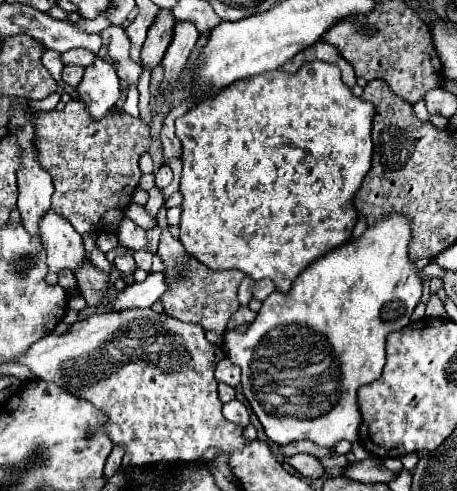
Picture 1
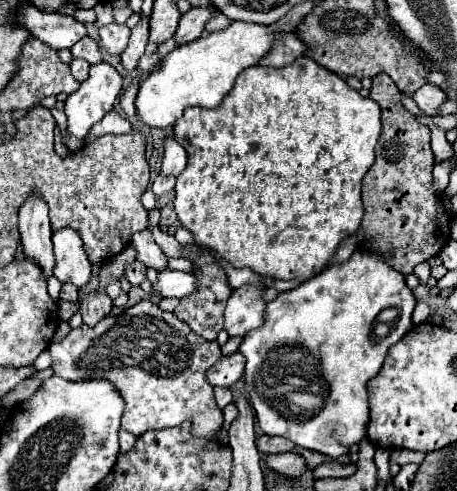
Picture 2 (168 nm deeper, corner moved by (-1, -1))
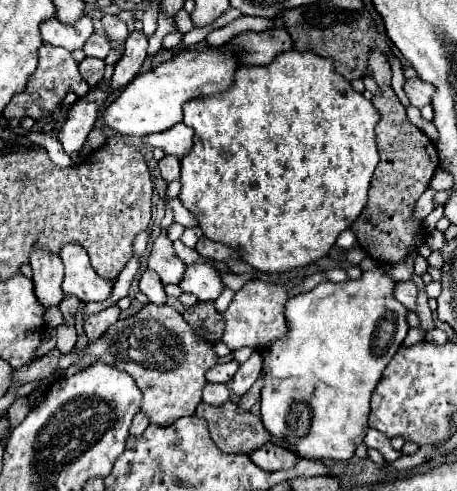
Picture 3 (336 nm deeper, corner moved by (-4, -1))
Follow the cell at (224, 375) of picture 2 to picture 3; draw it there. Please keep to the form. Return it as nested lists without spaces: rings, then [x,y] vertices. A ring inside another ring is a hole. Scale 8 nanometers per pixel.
[[[228,361],[224,365],[214,365],[210,371],[206,371],[206,379],[210,383],[228,383],[236,371],[238,371],[238,363]]]

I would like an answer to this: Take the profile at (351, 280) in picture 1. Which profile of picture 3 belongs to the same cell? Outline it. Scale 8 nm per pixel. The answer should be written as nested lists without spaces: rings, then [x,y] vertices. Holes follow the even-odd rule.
[[[380,269],[362,273],[360,279],[344,283],[320,283],[308,293],[300,293],[286,303],[288,335],[262,351],[268,367],[262,389],[262,423],[270,435],[282,439],[298,457],[348,461],[368,431],[370,397],[406,333],[408,309],[392,295],[394,281]]]

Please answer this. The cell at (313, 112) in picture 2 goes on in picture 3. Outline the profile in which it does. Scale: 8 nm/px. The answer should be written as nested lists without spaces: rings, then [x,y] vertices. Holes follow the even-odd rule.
[[[292,49],[292,51],[276,55],[270,65],[262,65],[262,67],[242,65],[234,73],[234,83],[228,91],[184,103],[184,123],[194,129],[194,145],[184,155],[184,159],[180,159],[180,183],[182,183],[180,201],[190,213],[194,213],[194,217],[198,217],[202,233],[208,239],[234,247],[242,255],[242,259],[258,271],[286,273],[290,269],[310,265],[316,259],[328,255],[328,251],[336,243],[336,237],[358,219],[358,215],[362,213],[366,205],[370,179],[378,165],[378,151],[376,151],[376,137],[374,137],[374,127],[378,121],[380,121],[380,113],[372,105],[372,101],[356,93],[352,85],[334,71],[332,59],[318,57],[312,51],[298,53]]]

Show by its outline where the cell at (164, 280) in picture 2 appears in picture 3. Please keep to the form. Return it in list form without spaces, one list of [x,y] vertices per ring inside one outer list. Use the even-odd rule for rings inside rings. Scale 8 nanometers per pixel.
[[[192,263],[186,267],[184,279],[180,283],[184,293],[194,293],[200,301],[214,301],[224,291],[220,271],[210,263]]]

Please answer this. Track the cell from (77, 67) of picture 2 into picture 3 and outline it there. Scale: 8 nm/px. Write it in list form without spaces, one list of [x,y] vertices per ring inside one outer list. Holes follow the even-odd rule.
[[[86,57],[78,67],[80,67],[80,73],[82,73],[84,81],[86,81],[90,87],[96,87],[96,85],[102,81],[102,77],[104,77],[104,67],[106,67],[106,63],[104,63],[102,59]]]

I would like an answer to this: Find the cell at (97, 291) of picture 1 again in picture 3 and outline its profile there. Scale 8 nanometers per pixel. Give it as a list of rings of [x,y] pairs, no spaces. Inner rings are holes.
[[[112,305],[112,307],[108,307],[108,309],[104,309],[104,311],[88,317],[88,319],[84,321],[86,337],[88,337],[90,341],[100,339],[100,337],[108,331],[108,327],[118,321],[118,315],[120,315],[120,309],[118,309],[116,305]]]

